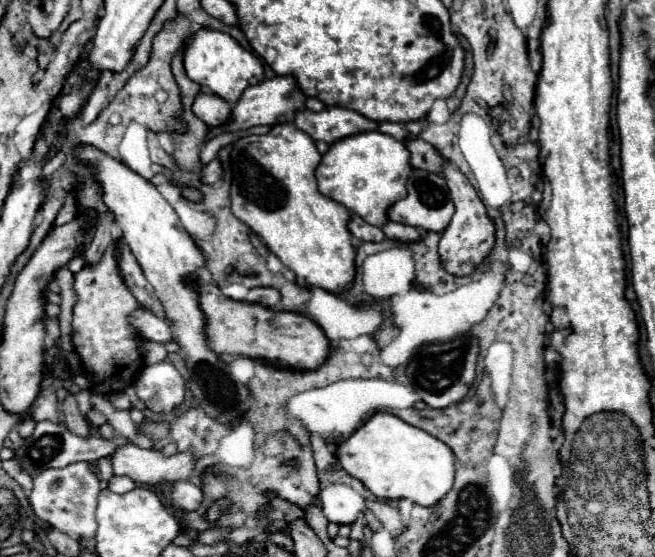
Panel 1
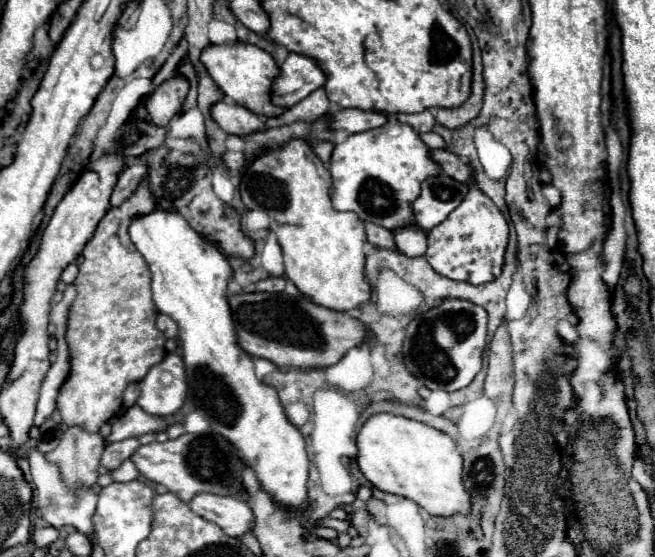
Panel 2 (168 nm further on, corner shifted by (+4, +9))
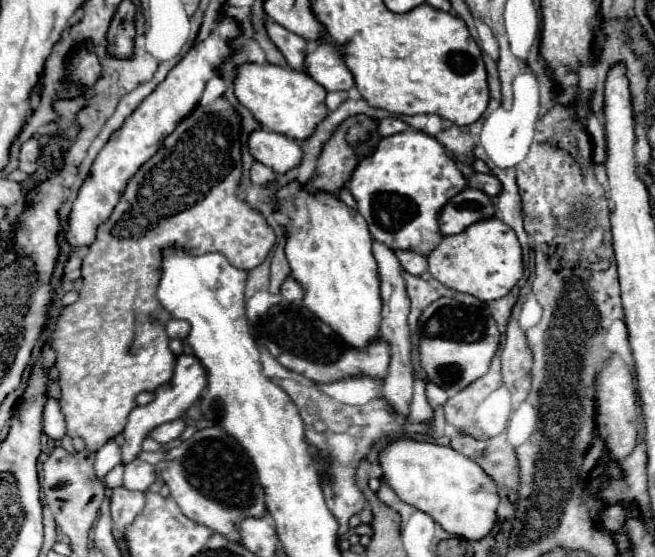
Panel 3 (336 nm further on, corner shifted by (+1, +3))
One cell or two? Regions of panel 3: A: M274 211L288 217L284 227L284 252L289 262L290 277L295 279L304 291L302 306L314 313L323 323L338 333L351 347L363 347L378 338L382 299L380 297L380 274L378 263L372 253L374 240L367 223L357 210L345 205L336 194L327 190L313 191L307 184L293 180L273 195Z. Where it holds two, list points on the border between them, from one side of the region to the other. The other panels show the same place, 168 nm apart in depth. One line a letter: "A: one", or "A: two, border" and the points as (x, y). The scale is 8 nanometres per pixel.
A: one

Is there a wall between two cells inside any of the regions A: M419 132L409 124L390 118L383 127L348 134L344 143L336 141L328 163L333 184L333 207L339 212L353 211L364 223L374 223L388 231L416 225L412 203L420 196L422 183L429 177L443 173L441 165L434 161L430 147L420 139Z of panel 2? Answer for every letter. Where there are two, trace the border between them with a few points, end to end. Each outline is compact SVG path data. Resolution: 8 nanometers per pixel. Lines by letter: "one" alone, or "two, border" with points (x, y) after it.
A: one

